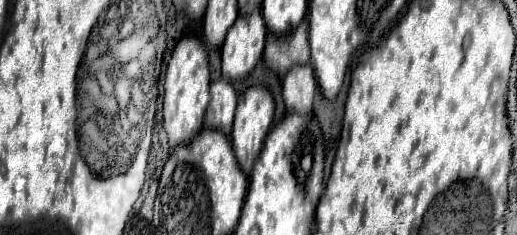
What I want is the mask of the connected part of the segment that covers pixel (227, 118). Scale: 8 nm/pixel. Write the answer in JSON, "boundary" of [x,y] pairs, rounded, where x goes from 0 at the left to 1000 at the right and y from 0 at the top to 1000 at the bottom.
{"boundary":[[[412,345],[408,353],[408,430],[397,481],[397,532],[427,549],[443,574],[451,540],[451,481],[458,447],[458,396],[439,345]]]}

